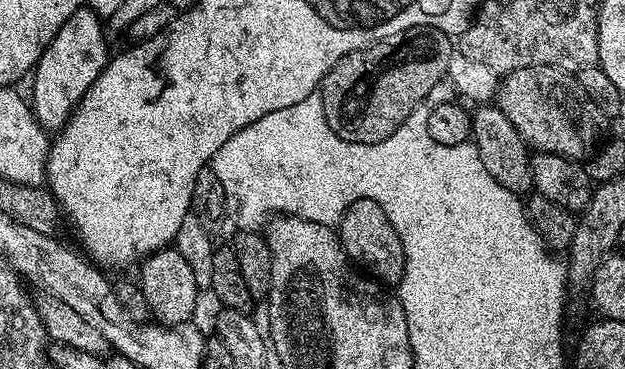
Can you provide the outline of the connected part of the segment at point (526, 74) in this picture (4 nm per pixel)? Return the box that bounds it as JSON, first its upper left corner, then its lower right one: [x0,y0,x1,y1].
[495,65,598,162]

